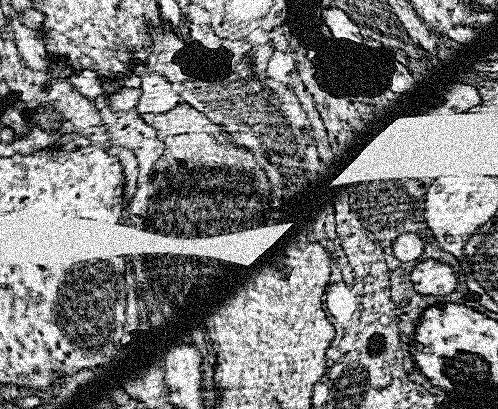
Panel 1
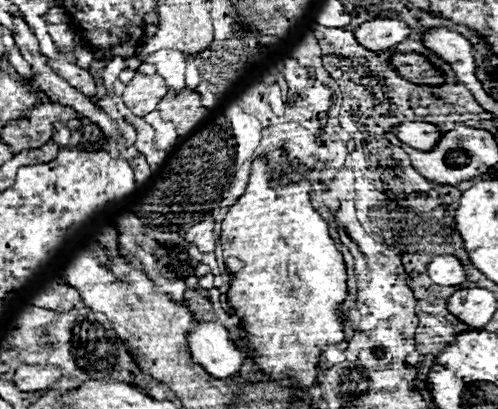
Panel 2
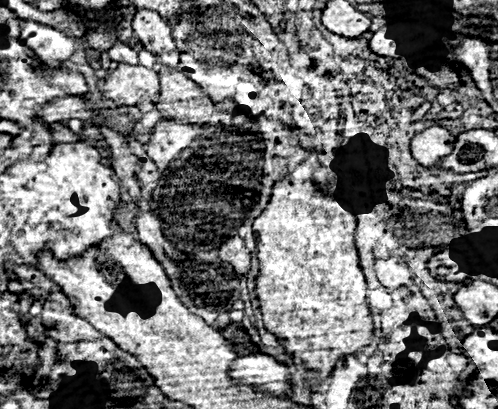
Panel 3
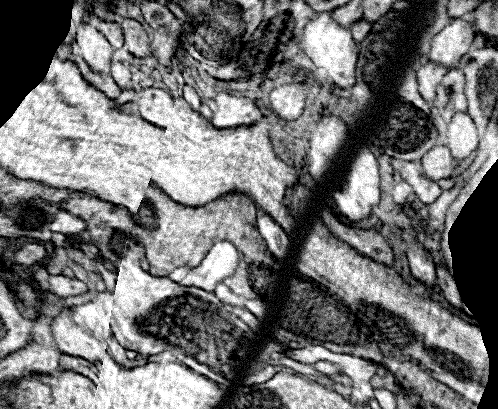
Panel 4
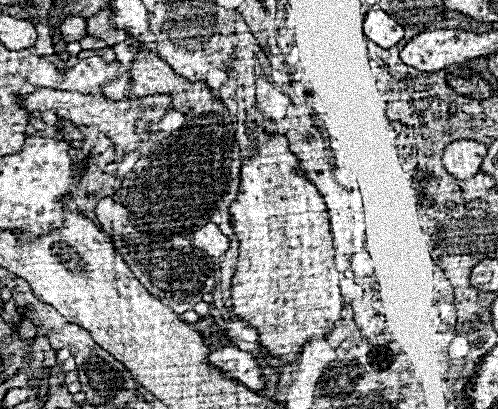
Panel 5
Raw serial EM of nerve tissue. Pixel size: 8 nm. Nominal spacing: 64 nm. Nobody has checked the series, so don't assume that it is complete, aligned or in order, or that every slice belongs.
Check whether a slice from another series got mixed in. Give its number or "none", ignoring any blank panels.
4

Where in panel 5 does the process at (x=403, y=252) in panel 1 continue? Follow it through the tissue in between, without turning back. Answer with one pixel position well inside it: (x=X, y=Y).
(x=489, y=275)

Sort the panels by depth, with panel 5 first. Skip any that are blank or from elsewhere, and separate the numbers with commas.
5, 3, 2, 1

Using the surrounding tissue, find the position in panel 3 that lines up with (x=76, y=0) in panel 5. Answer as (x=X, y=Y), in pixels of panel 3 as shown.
(x=107, y=8)

